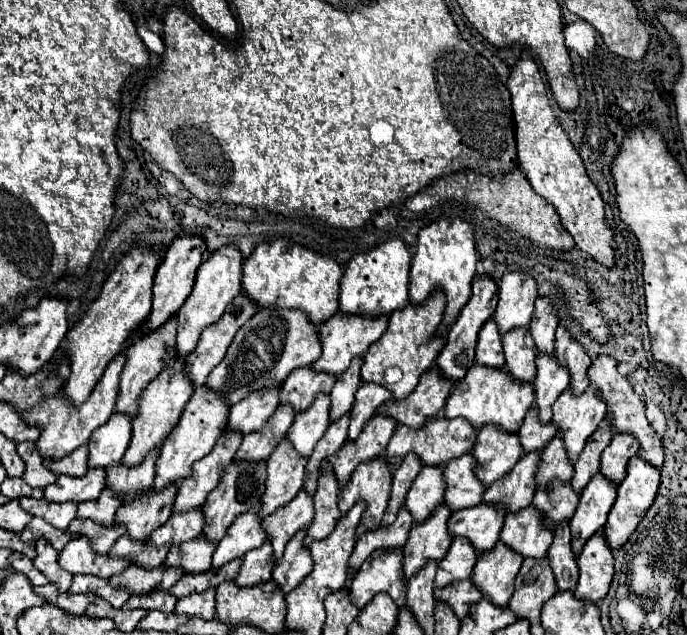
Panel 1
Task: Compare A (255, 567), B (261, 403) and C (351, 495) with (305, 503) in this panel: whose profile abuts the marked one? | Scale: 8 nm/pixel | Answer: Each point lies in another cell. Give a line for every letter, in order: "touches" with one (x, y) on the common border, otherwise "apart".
A: touches (272, 549)
B: apart
C: apart

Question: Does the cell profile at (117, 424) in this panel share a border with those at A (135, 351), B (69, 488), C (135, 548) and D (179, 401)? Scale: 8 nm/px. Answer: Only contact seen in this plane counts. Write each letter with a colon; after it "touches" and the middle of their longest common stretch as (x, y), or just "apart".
A: touches (123, 413)
B: touches (96, 467)
C: apart
D: touches (130, 439)

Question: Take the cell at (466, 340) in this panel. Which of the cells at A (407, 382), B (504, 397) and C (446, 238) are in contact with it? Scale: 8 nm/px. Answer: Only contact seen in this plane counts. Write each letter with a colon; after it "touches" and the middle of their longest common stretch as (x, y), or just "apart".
A: touches (441, 350)
B: touches (465, 373)
C: touches (465, 304)

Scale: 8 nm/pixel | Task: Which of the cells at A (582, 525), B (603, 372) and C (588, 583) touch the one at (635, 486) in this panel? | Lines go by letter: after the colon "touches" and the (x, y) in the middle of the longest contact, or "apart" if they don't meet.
A: touches (611, 508)
B: touches (648, 461)
C: touches (606, 541)

